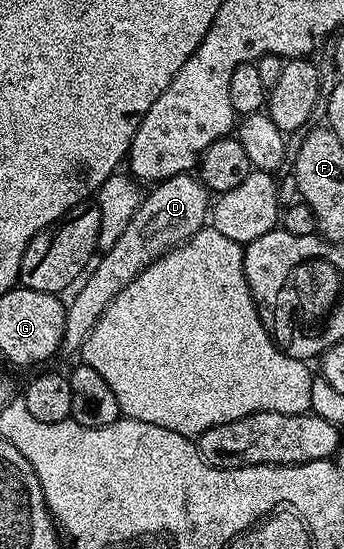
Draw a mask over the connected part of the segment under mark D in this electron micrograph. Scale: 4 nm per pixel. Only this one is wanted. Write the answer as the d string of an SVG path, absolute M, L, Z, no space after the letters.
M190 172L178 173L176 177L158 182L152 189L155 190L142 198L129 227L125 228L117 243L94 262L85 280L74 290L75 298L66 302L67 326L61 346L64 354L78 354L82 350L83 344L89 339L93 327L101 319L111 300L133 278L141 275L145 267L149 267L158 257L163 257L172 249L185 244L199 229L208 224L209 190L198 176Z

